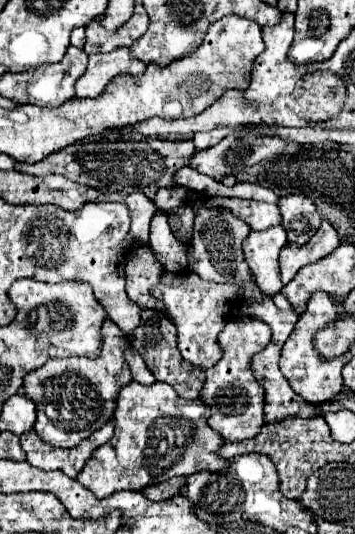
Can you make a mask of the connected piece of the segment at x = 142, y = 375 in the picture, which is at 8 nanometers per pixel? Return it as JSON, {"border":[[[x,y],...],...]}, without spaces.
{"border":[[[128,349],[124,357],[126,357],[126,363],[130,365],[130,371],[132,371],[132,379],[134,381],[138,381],[140,385],[152,385],[156,381],[156,377],[144,365],[144,359],[134,349]]]}

